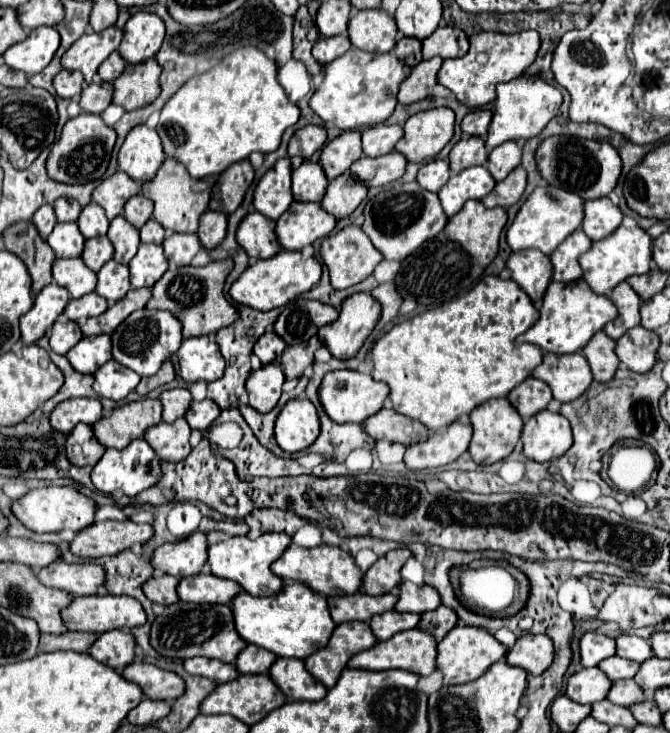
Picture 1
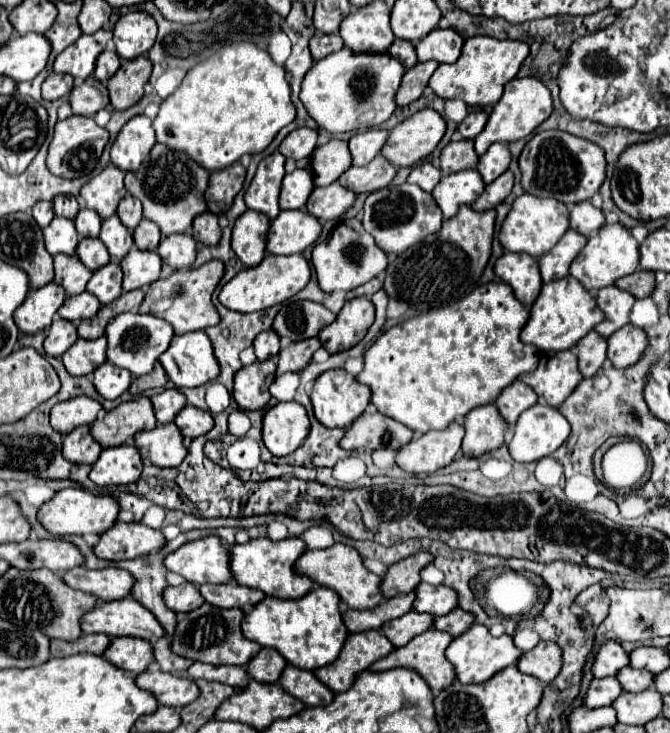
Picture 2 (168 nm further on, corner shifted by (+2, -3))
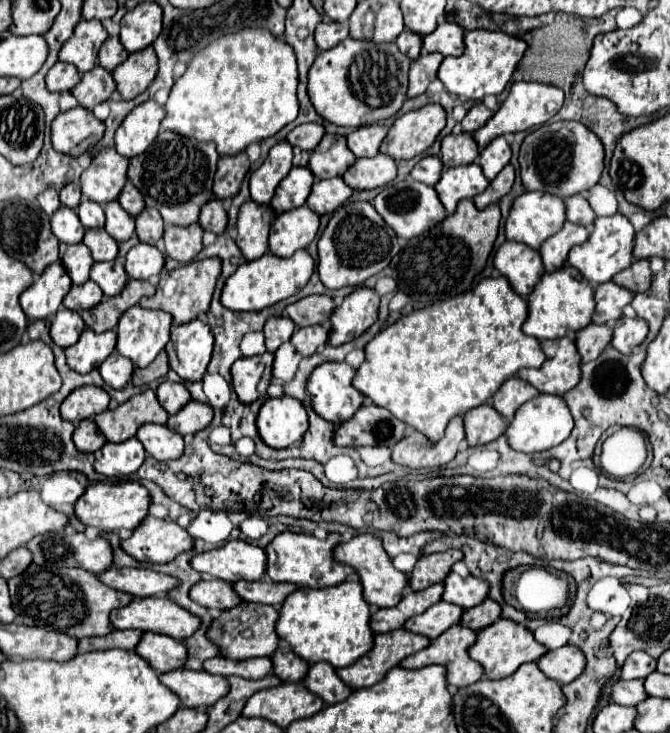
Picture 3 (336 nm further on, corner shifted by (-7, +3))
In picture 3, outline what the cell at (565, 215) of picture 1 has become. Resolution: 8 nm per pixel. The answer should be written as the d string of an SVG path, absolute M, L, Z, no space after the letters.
M523 193L513 201L511 213L505 221L505 235L509 241L525 243L539 249L551 235L567 221L565 201L547 193Z

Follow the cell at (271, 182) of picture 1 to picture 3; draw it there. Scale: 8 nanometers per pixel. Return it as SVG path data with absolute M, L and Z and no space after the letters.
M287 141L277 143L271 151L265 163L251 175L249 179L249 189L251 189L251 199L261 205L269 205L277 185L287 177L291 171L291 159L293 159L293 147Z

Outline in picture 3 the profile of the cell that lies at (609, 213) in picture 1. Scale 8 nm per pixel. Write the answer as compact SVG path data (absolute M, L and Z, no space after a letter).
M573 195L571 199L565 201L567 203L567 221L571 223L581 223L585 227L591 227L595 221L595 211L591 209L589 201L585 199L585 195Z

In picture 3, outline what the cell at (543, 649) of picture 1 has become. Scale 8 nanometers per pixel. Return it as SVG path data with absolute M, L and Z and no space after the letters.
M563 645L559 649L547 651L537 661L537 665L547 677L565 685L565 683L571 683L573 679L577 679L579 673L583 673L585 659L583 659L583 653L579 651L579 647Z

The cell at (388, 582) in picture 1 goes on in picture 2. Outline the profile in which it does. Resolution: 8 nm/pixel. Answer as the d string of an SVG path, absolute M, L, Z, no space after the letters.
M416 553L412 557L406 557L394 565L390 565L384 581L382 581L382 593L386 599L410 593L420 583L420 571L434 561L432 553Z

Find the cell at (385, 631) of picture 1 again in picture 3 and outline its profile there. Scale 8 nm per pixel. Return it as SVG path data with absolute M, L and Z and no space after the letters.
M435 603L431 609L423 611L423 615L415 615L411 619L405 621L405 629L417 635L423 635L427 639L435 639L439 637L445 629L449 629L451 625L459 623L463 609L455 607L451 603Z

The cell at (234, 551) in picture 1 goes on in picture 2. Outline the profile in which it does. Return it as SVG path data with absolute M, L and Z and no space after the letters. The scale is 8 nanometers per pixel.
M264 537L264 539L252 539L244 545L234 545L230 547L230 565L232 565L234 581L246 587L260 589L270 597L282 597L282 599L304 597L308 591L312 591L314 585L310 577L298 575L294 569L296 559L304 551L306 551L306 543L300 537L284 539L284 541L272 541Z

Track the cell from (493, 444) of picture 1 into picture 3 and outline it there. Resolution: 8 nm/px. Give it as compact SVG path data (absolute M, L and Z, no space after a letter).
M489 403L467 411L463 419L465 419L465 435L467 435L469 447L487 445L499 439L507 429L503 417Z

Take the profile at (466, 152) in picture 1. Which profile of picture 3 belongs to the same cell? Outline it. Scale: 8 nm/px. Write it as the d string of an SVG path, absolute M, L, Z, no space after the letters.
M471 133L443 137L443 141L441 141L441 161L443 161L445 167L467 165L471 161L477 161L477 157L479 157L479 145L475 143Z

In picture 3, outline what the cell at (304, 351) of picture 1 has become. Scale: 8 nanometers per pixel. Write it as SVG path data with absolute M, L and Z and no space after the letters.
M303 327L297 329L291 337L291 345L295 347L297 353L301 353L303 357L311 357L321 345L327 343L327 329L325 327Z

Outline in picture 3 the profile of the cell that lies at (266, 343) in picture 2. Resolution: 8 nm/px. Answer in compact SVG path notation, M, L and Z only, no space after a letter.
M285 315L271 317L271 319L265 323L265 329L263 329L267 351L275 353L275 351L285 343L285 341L291 339L293 329L295 329L295 325L293 325L291 319L287 319Z

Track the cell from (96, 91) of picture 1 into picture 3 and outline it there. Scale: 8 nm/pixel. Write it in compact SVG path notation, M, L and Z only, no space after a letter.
M95 65L91 71L83 73L79 85L75 85L71 93L75 95L81 107L93 109L97 103L107 101L113 91L115 91L113 75L101 65Z

